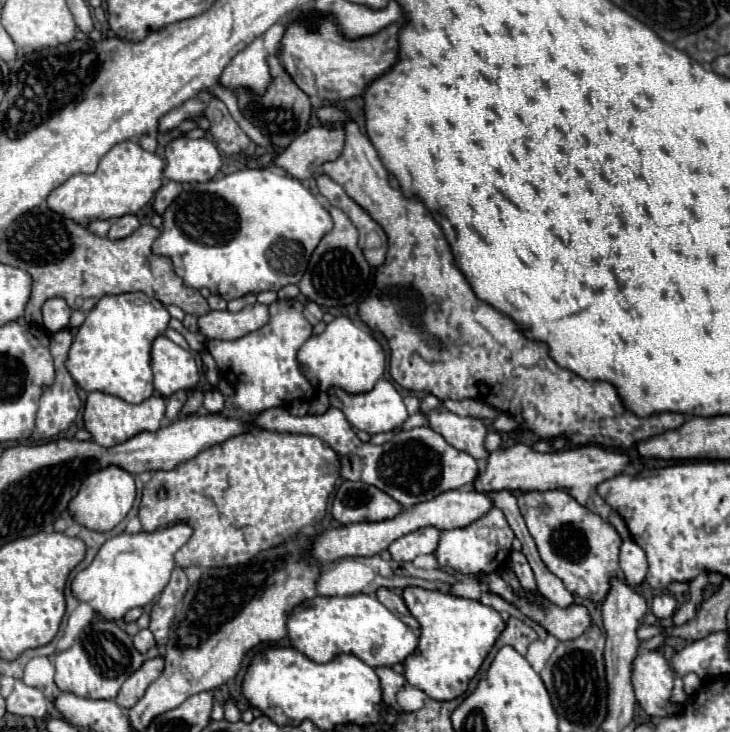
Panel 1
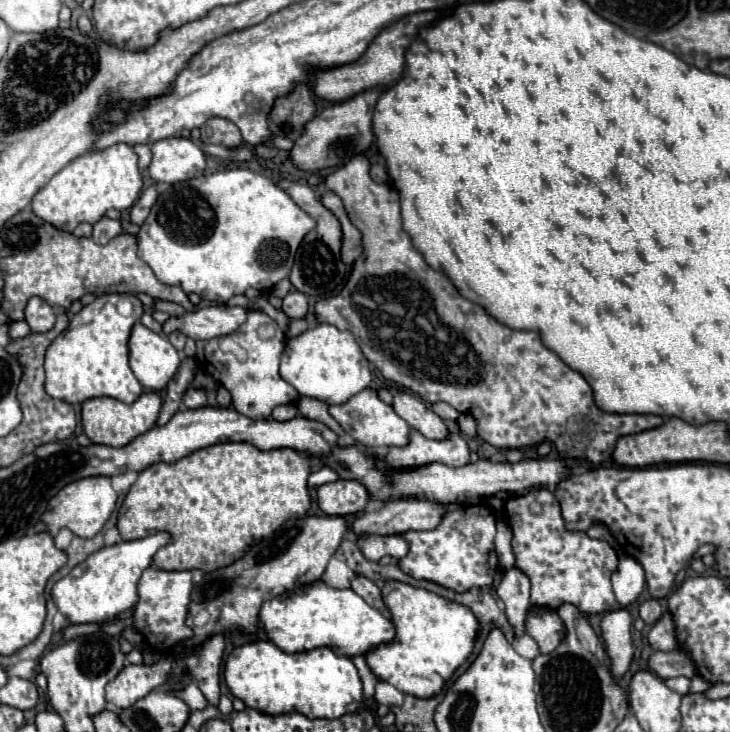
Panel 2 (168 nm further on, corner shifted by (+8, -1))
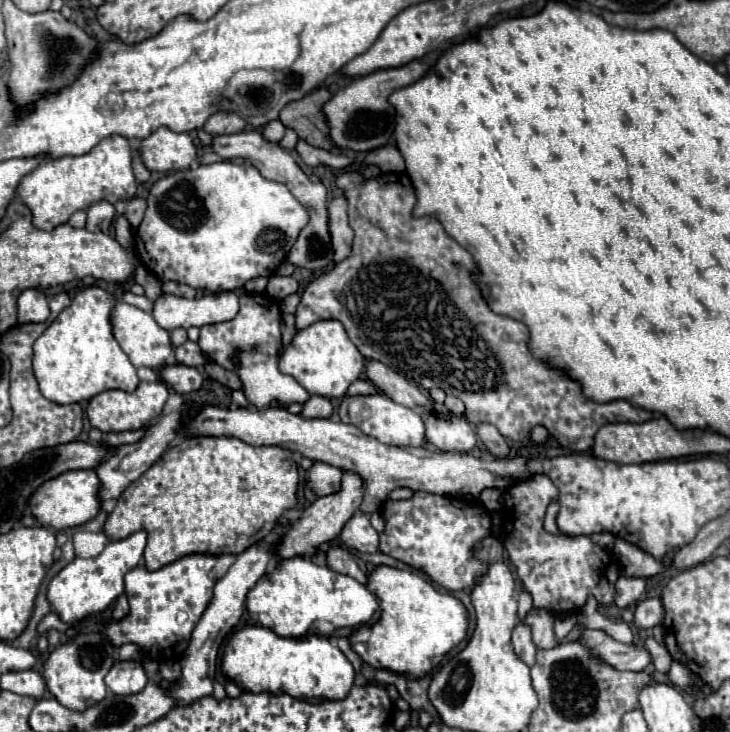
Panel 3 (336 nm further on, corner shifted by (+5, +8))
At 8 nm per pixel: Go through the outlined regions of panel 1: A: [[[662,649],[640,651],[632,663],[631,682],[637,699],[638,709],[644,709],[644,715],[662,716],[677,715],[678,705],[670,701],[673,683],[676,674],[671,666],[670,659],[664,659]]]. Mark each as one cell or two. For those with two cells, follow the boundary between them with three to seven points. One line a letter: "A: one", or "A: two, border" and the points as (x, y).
A: one

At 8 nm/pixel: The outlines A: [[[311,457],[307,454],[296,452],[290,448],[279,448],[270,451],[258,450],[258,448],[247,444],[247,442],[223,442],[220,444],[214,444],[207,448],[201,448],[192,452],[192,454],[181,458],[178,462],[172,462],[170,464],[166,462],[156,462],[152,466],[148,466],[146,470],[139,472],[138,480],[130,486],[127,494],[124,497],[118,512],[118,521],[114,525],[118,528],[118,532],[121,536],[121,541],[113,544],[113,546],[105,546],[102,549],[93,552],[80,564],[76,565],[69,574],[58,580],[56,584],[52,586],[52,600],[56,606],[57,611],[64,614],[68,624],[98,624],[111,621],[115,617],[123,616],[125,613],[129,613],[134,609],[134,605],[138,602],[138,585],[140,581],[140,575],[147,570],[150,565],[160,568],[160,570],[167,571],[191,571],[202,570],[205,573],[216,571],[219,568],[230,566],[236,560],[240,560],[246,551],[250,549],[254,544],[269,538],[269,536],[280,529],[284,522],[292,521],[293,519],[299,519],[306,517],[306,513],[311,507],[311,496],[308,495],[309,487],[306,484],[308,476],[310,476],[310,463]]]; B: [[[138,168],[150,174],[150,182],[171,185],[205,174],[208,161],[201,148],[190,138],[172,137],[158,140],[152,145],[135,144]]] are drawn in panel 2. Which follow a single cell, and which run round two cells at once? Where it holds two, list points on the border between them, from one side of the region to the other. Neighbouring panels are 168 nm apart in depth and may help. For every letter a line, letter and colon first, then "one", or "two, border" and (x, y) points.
A: two, border (121, 541), (137, 539), (149, 532), (165, 531), (170, 541), (151, 558), (152, 564)
B: two, border (151, 145), (151, 159), (145, 172)

